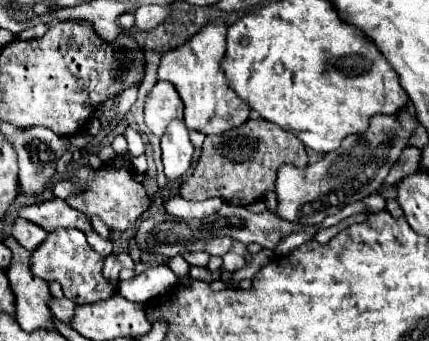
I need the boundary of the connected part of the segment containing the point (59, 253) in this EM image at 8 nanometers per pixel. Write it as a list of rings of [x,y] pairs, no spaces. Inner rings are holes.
[[[60,228],[58,232],[50,232],[46,240],[32,252],[30,258],[32,274],[46,282],[50,280],[60,282],[64,296],[70,298],[74,304],[94,304],[114,296],[116,288],[102,276],[102,266],[104,258],[98,256],[98,252],[94,252],[88,246],[86,236],[70,228]]]

